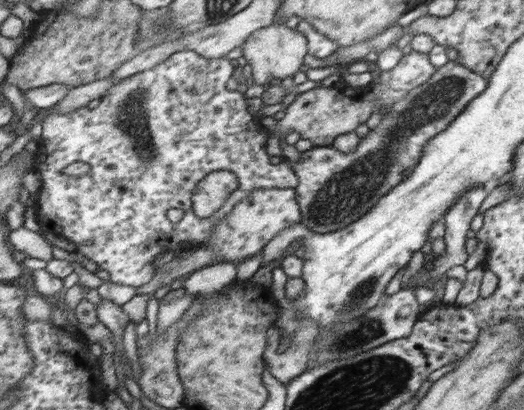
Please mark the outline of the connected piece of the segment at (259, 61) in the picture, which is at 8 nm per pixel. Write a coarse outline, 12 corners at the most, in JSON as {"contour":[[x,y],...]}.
{"contour":[[275,22],[242,50],[253,82],[276,84],[306,68],[309,40]]}

